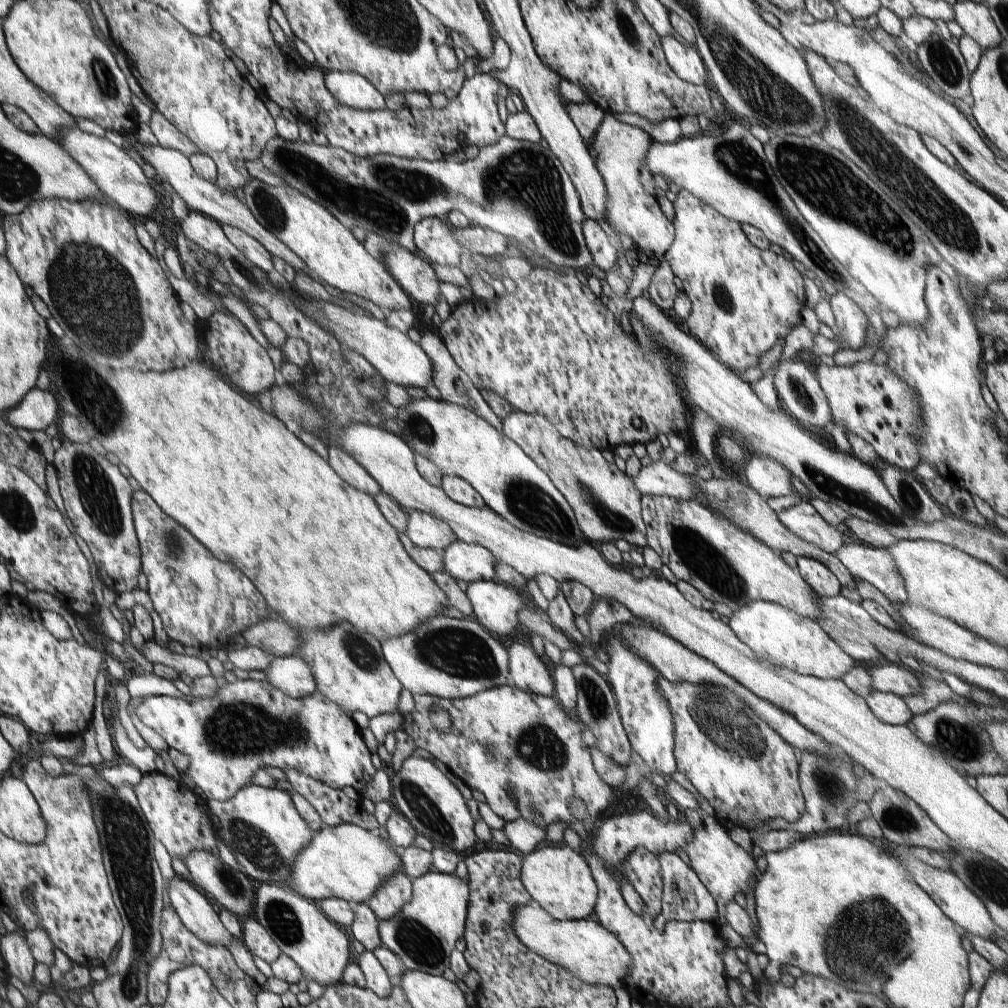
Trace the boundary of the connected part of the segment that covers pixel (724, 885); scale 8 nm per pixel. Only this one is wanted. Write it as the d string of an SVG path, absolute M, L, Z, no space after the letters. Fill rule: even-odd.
M687 810L685 816L679 814L679 818L683 822L687 822L693 828L693 838L683 846L683 852L689 858L689 864L693 868L693 872L697 874L697 878L701 878L701 884L707 888L707 892L715 898L715 904L719 908L719 918L721 924L727 924L723 912L725 912L725 904L733 900L735 892L747 892L747 880L753 876L755 872L755 858L751 854L747 854L745 850L741 850L727 834L727 826L719 822L719 818L713 814L705 814L701 816L697 810Z

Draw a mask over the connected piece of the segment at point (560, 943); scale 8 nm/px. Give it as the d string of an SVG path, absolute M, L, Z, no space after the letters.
M521 904L513 910L511 928L515 938L535 954L547 958L555 966L569 970L579 980L593 984L593 986L609 986L609 988L623 988L621 978L627 976L627 968L631 964L627 950L623 950L621 942L615 934L609 934L593 916L585 920L557 920L547 914L537 904Z

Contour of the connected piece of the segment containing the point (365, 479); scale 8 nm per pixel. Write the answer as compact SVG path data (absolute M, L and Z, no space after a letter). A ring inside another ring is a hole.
M337 446L335 448L327 448L329 450L329 466L333 466L333 470L353 488L369 494L369 496L375 496L381 492L377 480L351 456L347 454L345 450L339 450Z

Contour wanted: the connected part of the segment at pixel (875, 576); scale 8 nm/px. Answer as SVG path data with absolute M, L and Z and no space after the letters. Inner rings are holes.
M843 542L833 556L837 556L837 560L853 574L853 578L875 586L891 604L903 604L907 600L901 574L895 572L895 562L887 550Z

